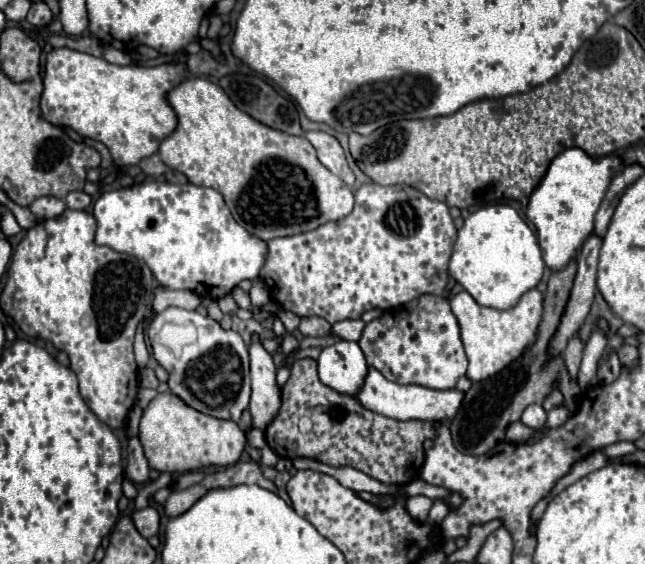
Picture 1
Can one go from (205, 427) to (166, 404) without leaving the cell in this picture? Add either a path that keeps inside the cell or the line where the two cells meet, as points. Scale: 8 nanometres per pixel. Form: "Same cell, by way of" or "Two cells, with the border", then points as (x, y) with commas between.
Same cell, by way of (184, 417)

